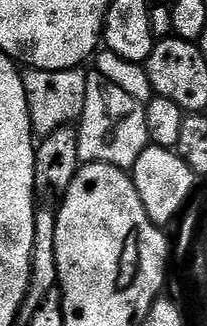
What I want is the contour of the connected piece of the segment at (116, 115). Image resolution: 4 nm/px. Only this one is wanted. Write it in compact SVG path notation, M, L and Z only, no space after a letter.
M92 70L87 74L87 101L76 132L82 164L106 163L132 169L135 161L139 161L139 153L150 146L145 103L137 100L127 88L120 87L115 80Z

